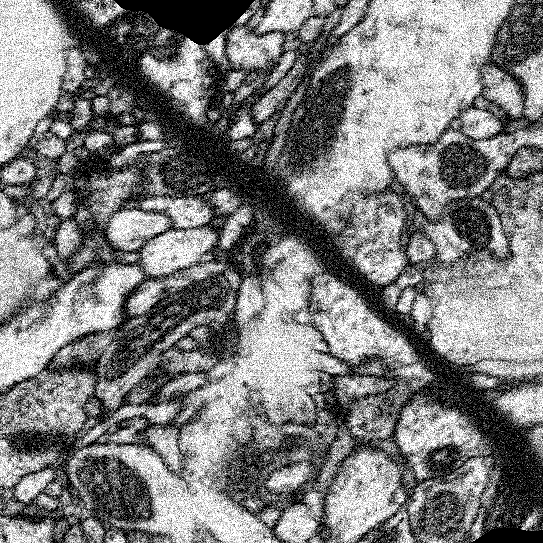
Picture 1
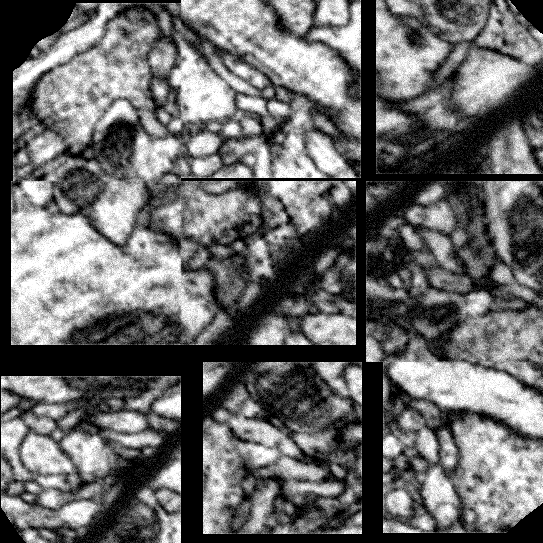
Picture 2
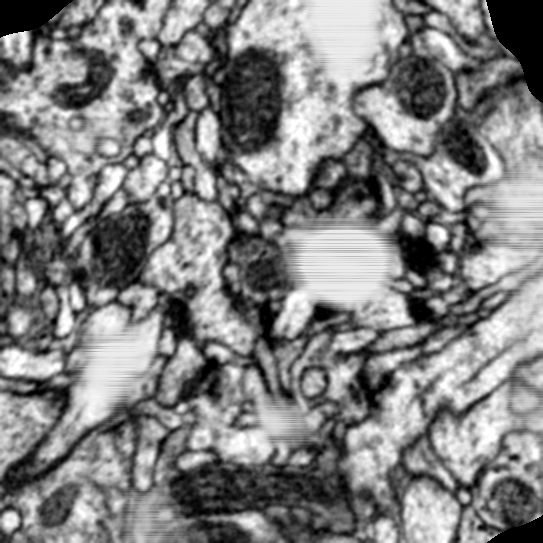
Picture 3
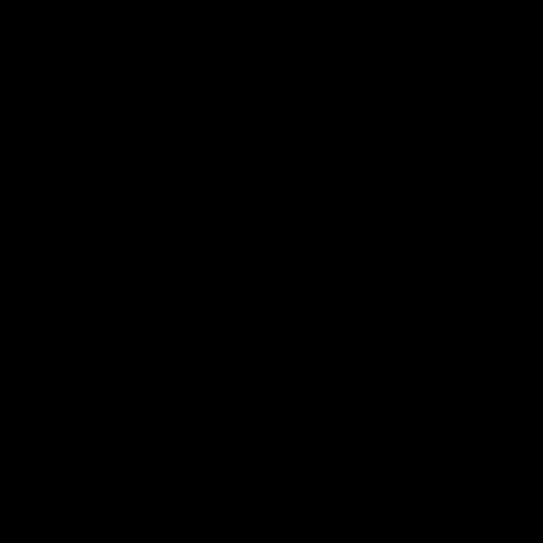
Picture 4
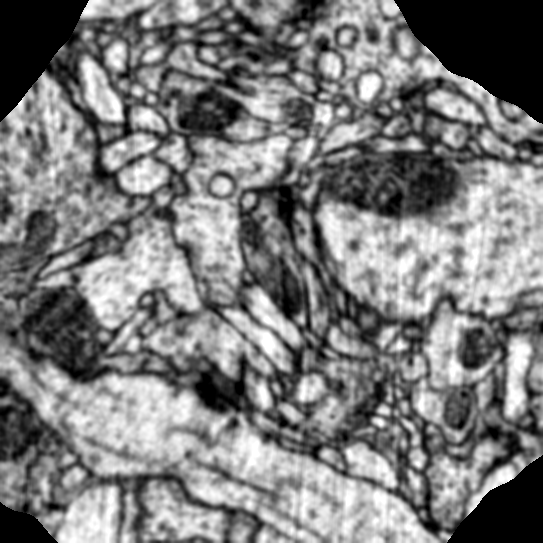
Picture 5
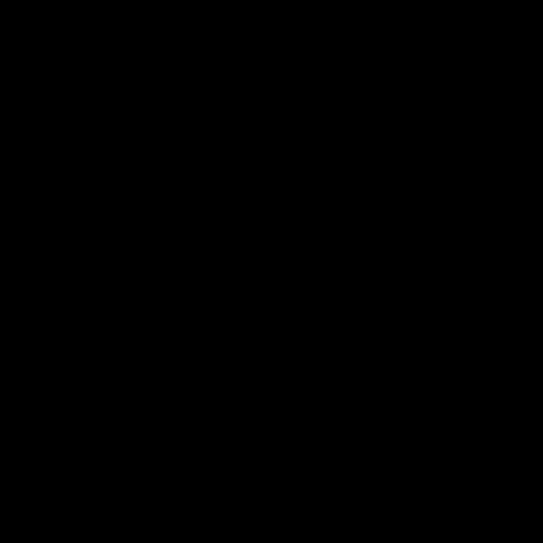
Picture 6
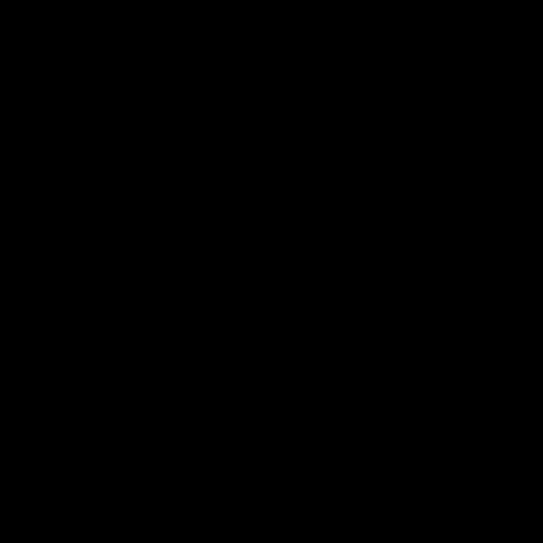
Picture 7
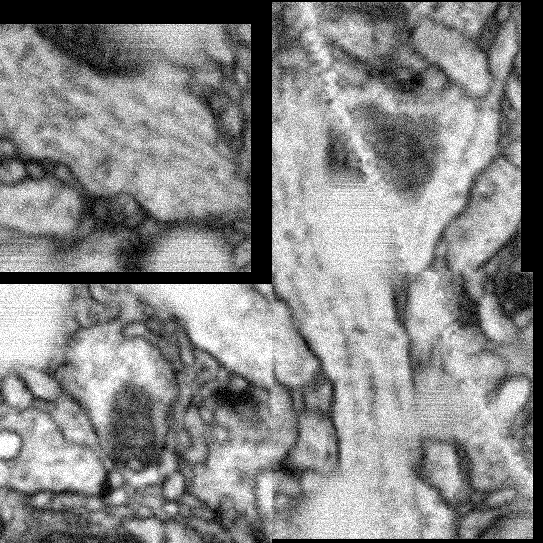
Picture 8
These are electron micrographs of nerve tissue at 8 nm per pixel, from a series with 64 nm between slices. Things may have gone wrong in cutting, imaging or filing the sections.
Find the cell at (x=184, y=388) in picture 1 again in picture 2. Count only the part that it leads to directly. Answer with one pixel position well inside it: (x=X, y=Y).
(x=410, y=239)

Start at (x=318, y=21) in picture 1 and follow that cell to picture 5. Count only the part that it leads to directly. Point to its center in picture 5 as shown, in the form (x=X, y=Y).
(x=490, y=142)

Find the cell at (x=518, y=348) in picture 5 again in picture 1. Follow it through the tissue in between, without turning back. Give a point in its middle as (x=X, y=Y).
(x=480, y=123)

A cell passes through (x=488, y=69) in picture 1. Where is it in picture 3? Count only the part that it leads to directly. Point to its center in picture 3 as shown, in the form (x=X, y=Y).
(x=411, y=4)

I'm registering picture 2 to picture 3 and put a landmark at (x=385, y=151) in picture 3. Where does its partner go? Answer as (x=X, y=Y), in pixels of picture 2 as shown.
(x=157, y=197)

